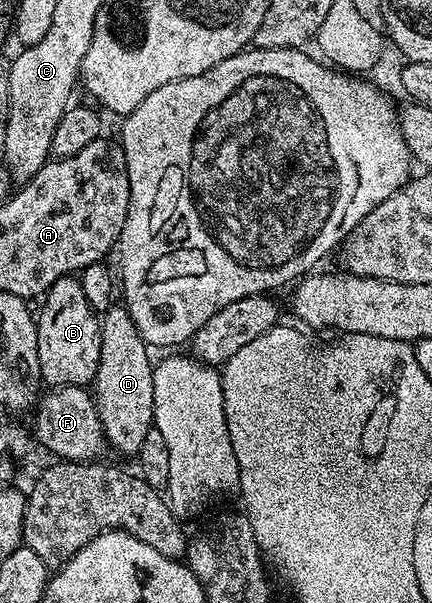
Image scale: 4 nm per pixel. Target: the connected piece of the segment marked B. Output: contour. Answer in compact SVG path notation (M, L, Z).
M67 276L56 280L52 288L46 291L41 299L42 314L37 315L38 323L38 355L40 356L40 372L43 383L54 388L64 386L89 387L96 376L96 368L100 364L100 328L102 323L99 315L90 309L88 296L84 296L84 288L77 277Z

